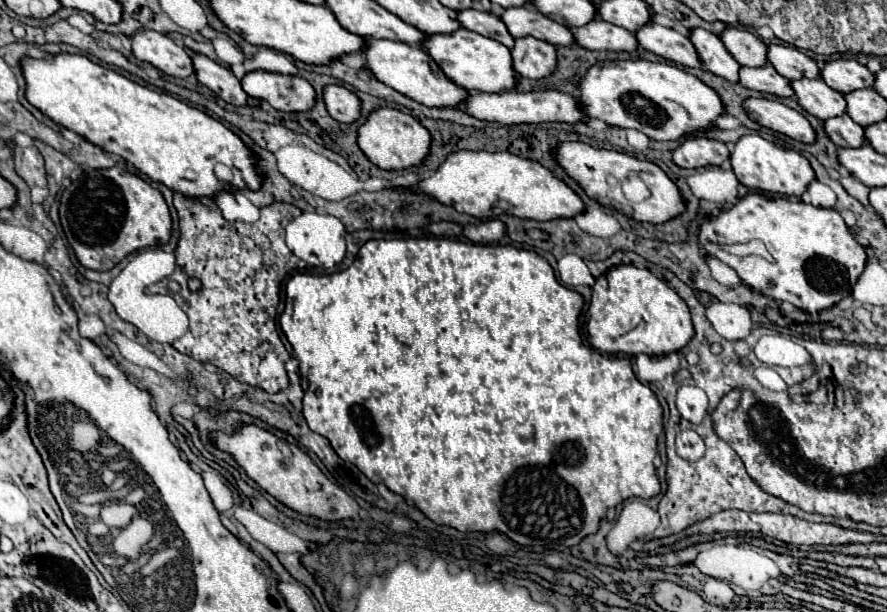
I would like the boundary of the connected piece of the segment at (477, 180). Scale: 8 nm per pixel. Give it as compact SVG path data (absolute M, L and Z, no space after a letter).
M452 152L446 156L446 160L438 166L438 170L416 182L416 190L436 198L438 202L456 208L458 212L476 216L476 218L496 218L500 214L512 214L518 218L532 218L532 220L554 220L554 218L572 218L584 210L582 200L576 196L574 190L570 190L562 180L558 180L548 168L534 160L526 160L520 156L514 156L510 152Z

